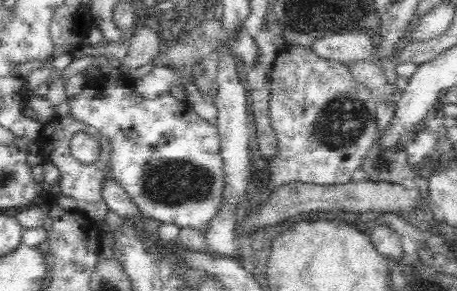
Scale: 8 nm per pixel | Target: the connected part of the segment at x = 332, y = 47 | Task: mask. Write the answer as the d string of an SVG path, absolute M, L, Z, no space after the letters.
M365 33L327 34L313 39L307 46L313 54L340 63L372 58L377 50L377 45Z

